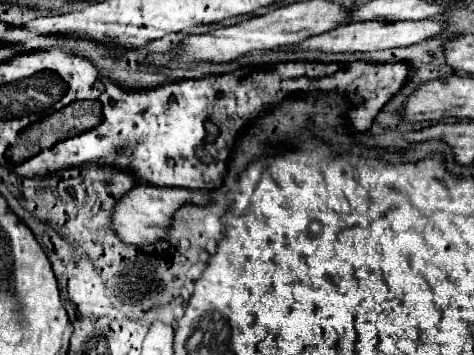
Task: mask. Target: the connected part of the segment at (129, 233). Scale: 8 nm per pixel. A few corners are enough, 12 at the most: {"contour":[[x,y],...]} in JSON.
{"contour":[[137,186],[111,212],[133,246],[169,236],[175,212],[207,208],[203,190]]}

